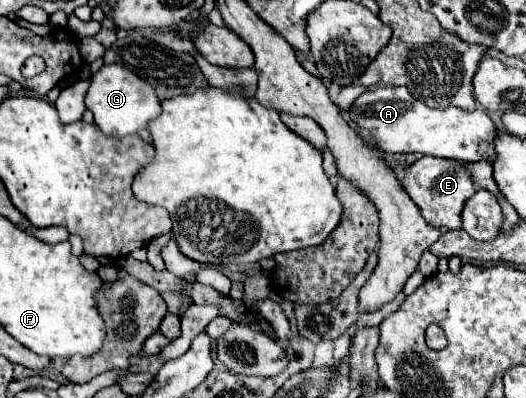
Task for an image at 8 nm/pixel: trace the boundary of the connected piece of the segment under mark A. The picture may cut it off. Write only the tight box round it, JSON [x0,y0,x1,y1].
[348,87,498,163]

